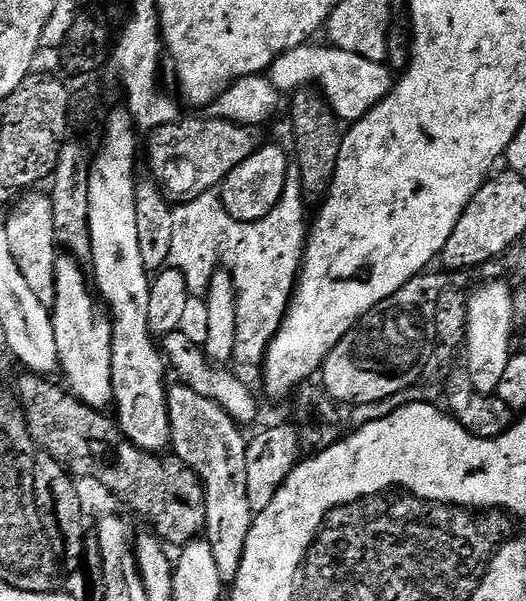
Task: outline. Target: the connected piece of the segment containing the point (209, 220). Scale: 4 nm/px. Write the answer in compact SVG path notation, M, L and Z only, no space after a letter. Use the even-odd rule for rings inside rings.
M215 191L204 192L188 201L179 203L174 210L174 234L171 235L169 261L171 267L179 268L186 278L191 295L203 297L208 291L212 273L218 266L218 255L223 251L227 239L240 228L252 228L228 214ZM217 260L217 263L216 263Z

